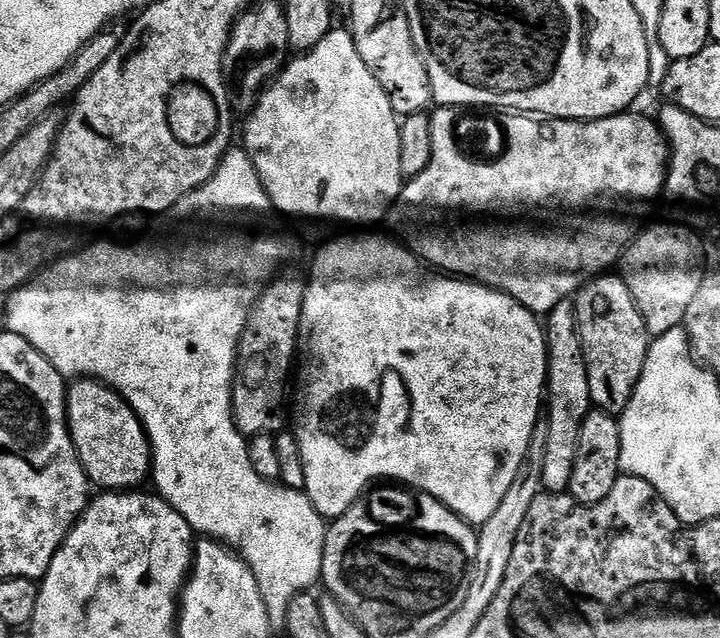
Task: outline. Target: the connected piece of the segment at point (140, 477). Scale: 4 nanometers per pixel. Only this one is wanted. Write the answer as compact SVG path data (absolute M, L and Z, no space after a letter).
M76 378L67 385L68 428L84 473L100 490L136 490L152 471L152 444L136 411L115 388L98 380Z

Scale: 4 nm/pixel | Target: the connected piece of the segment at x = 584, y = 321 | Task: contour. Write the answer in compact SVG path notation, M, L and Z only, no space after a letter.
M608 275L593 276L576 293L576 329L586 358L586 378L590 378L593 405L599 411L619 417L626 410L642 378L650 337L634 298L630 298L623 276Z

